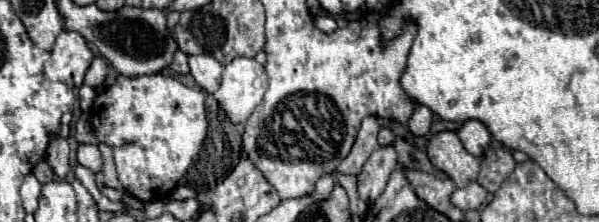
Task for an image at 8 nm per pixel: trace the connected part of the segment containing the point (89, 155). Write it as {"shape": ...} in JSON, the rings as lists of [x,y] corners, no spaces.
{"shape":[[[78,145],[78,163],[88,167],[92,173],[102,171],[102,153],[96,145]]]}

